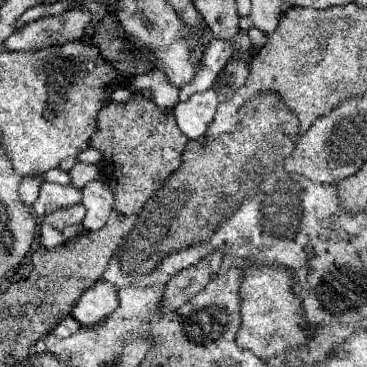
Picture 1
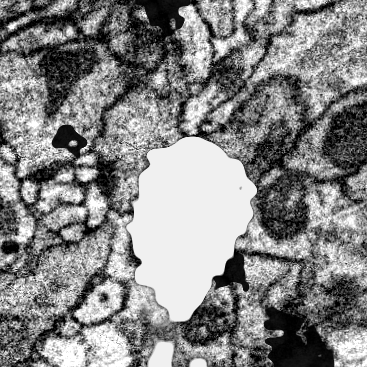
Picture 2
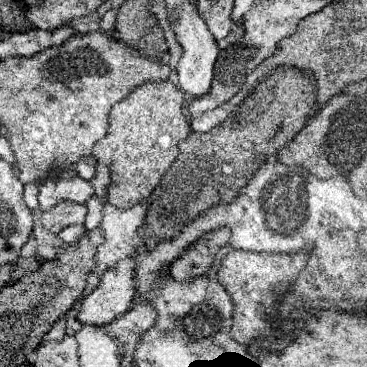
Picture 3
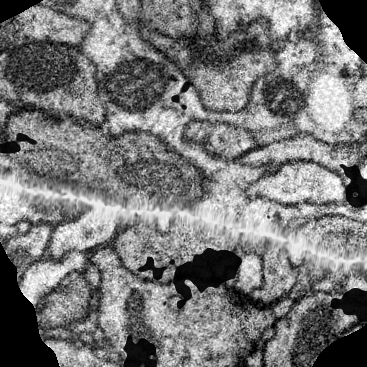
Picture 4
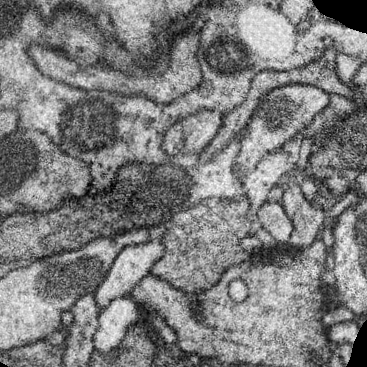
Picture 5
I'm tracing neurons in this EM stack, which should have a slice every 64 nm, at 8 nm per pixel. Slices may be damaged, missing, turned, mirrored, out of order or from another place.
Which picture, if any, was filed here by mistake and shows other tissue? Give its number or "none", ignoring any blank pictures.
none

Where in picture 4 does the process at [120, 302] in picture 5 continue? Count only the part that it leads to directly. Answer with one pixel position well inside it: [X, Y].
[42, 277]

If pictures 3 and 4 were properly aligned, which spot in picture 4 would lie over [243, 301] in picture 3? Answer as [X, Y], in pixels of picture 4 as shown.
[245, 71]

